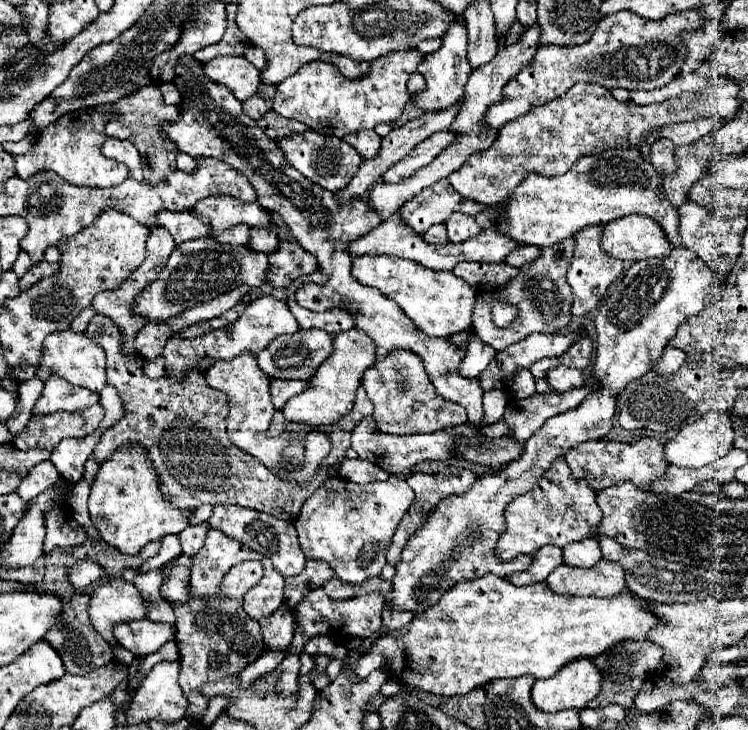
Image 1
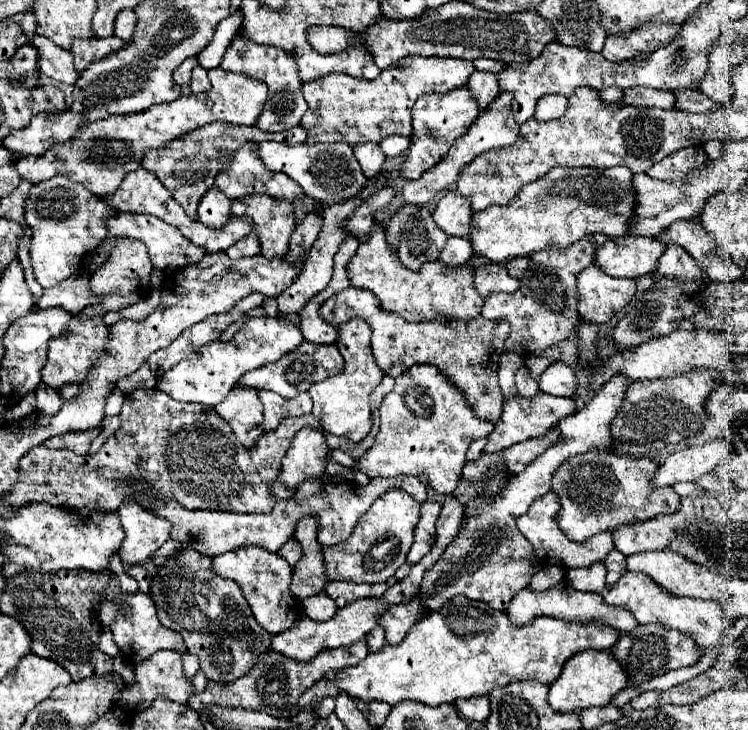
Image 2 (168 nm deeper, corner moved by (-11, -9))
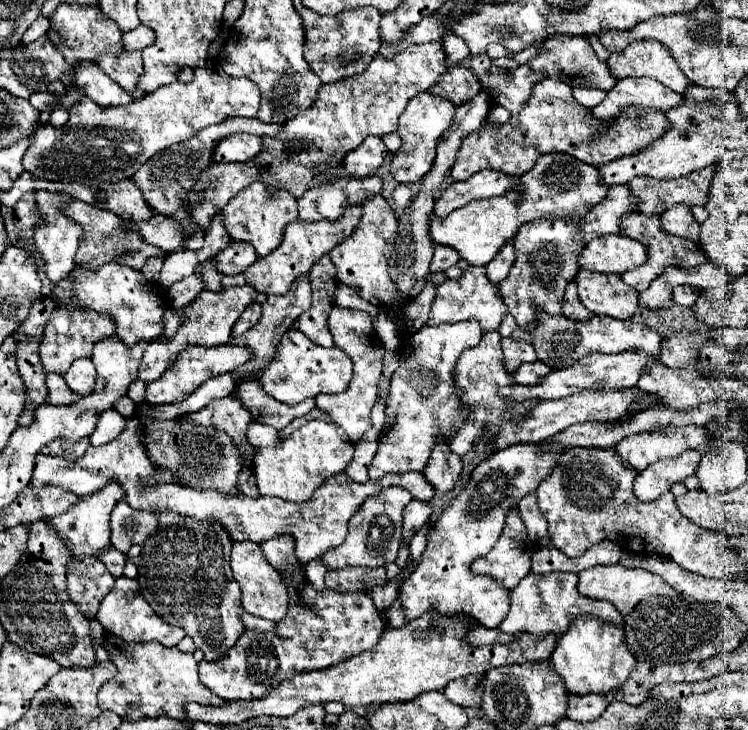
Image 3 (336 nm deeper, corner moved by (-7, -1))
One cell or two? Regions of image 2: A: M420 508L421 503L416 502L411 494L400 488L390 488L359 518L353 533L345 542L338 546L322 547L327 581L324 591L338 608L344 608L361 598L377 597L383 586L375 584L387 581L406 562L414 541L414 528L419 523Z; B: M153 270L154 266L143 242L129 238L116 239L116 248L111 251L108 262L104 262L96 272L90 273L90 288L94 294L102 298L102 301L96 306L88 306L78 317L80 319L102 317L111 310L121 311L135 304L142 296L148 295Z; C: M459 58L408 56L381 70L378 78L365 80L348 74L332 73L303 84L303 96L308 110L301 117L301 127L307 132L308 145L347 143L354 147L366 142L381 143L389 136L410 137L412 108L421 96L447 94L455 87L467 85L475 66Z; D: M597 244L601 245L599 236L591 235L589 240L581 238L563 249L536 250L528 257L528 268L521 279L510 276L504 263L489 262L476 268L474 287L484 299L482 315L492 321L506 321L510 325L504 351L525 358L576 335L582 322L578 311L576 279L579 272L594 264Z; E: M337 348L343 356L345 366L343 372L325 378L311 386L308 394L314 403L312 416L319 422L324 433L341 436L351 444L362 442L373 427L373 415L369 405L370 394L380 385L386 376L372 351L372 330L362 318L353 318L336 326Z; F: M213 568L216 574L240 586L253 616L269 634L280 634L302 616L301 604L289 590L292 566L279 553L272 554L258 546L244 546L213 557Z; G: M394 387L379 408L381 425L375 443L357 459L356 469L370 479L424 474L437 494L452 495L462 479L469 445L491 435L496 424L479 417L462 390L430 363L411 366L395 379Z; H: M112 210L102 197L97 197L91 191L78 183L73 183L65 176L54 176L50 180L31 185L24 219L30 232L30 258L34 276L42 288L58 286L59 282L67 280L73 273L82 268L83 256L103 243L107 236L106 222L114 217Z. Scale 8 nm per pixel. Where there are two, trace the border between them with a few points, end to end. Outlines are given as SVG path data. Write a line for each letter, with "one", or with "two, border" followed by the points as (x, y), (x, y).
A: two, border (327, 583), (332, 580), (346, 579), (374, 584)
B: one
C: one
D: two, border (520, 279), (520, 284), (513, 291), (493, 292), (484, 299)
E: one
F: one
G: one
H: one

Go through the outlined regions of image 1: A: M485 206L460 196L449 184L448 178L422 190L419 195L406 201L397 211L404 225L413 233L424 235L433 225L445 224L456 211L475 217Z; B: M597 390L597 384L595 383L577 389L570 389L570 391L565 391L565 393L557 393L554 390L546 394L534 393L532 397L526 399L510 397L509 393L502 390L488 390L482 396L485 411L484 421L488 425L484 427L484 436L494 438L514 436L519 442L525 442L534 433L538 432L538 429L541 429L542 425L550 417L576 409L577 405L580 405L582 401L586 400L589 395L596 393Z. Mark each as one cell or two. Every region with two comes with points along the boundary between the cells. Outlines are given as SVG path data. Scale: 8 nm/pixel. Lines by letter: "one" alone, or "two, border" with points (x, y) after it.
A: one
B: two, border (510, 397), (503, 415), (494, 423), (488, 425)

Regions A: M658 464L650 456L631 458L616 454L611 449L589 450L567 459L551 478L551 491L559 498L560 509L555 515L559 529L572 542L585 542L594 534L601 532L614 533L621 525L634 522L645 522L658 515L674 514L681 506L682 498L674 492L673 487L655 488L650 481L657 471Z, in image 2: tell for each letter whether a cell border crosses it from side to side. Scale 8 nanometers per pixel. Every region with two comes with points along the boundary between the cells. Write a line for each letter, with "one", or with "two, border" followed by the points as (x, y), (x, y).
A: one

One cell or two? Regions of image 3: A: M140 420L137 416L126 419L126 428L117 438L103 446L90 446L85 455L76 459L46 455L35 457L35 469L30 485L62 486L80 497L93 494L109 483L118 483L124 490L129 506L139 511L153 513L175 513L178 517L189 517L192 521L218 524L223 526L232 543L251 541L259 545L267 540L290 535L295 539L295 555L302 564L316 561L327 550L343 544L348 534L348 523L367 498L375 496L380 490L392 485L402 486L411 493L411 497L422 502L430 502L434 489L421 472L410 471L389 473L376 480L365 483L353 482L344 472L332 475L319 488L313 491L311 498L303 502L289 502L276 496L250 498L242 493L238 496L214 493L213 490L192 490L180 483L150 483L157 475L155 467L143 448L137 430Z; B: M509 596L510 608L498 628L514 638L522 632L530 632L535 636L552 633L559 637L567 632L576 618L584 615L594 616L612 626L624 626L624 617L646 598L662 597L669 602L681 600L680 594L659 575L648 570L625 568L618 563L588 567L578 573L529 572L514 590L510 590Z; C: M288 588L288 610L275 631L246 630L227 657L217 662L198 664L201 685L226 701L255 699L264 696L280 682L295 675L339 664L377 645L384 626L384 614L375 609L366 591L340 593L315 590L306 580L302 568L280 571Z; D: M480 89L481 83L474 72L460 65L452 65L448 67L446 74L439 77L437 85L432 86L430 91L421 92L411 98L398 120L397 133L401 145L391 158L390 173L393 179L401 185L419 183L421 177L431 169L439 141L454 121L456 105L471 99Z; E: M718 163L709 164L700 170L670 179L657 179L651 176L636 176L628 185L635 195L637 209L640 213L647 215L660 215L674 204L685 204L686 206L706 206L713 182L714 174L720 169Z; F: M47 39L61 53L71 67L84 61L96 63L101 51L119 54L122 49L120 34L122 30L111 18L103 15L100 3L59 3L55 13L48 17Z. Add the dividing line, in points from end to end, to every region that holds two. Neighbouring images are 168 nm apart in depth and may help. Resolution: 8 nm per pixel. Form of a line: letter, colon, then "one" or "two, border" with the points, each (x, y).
A: one
B: two, border (577, 573), (577, 589), (580, 593), (586, 597), (608, 601), (623, 617)
C: one
D: two, border (429, 91), (449, 98), (456, 104)
E: one
F: one

